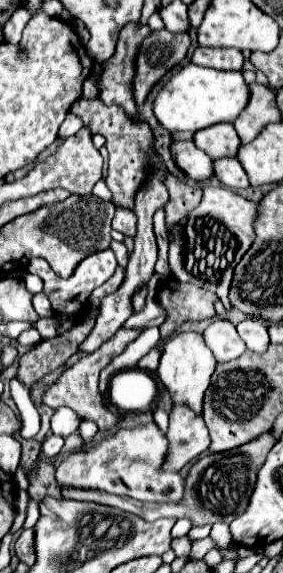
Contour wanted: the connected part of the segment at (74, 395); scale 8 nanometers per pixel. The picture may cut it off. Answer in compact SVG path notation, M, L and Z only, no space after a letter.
M121 327L121 329L119 329L109 341L105 341L95 353L91 353L91 355L79 359L71 369L67 369L67 371L51 385L51 389L43 395L43 403L49 405L49 407L53 407L53 409L57 409L57 407L61 407L61 405L67 405L67 407L75 409L81 419L91 419L91 421L95 421L95 423L99 425L99 429L111 429L111 427L121 419L121 415L113 415L113 413L103 405L103 397L101 397L101 393L99 393L99 389L97 389L99 373L111 363L113 357L121 355L121 351L125 351L125 347L127 347L131 341L135 341L139 335L141 335L141 329Z

